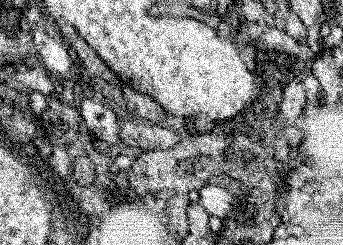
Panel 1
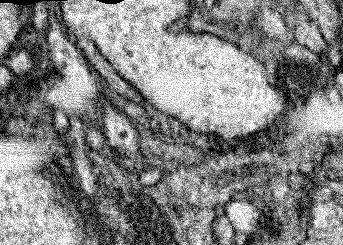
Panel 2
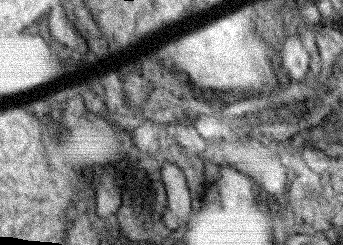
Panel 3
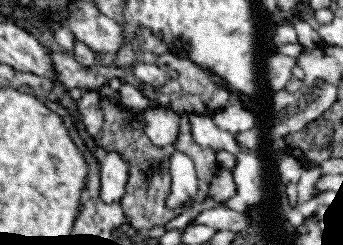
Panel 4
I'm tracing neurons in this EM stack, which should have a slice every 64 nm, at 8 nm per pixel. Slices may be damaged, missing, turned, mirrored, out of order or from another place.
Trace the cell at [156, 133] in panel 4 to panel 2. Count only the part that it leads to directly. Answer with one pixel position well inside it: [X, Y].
[149, 178]

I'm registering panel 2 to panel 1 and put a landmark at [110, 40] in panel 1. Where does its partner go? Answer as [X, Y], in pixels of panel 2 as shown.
[132, 58]

